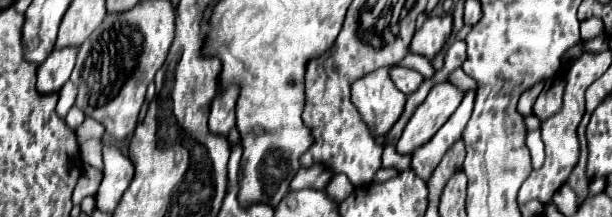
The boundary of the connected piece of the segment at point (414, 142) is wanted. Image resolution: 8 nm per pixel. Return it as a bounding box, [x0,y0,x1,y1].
[395,82,465,154]

